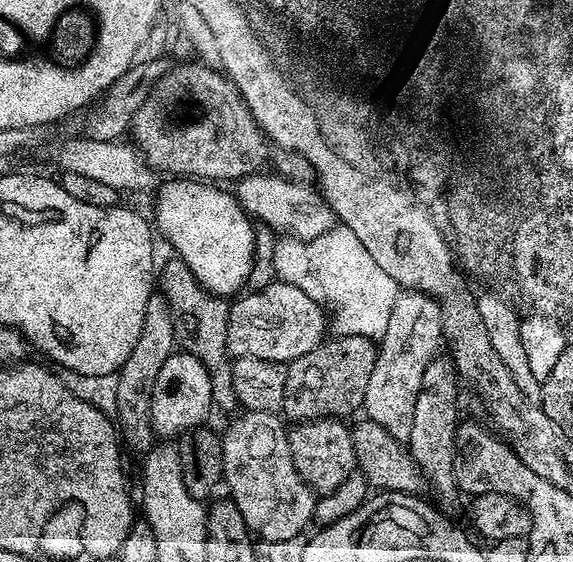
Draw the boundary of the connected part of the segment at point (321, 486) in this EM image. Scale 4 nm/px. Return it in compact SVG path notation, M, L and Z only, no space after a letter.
M334 416L301 419L288 428L288 445L298 474L320 496L338 490L338 486L342 486L342 482L346 482L346 478L356 468L352 429L343 419Z

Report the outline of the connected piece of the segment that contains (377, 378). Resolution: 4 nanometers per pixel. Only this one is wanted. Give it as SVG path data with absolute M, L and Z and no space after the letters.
M388 336L378 340L378 351L374 362L374 374L370 374L370 386L366 386L366 398L362 405L365 417L378 426L386 426L395 440L407 441L410 422L414 422L414 402L418 402L418 390L422 386L422 374L429 371L436 351L442 342L436 336Z

